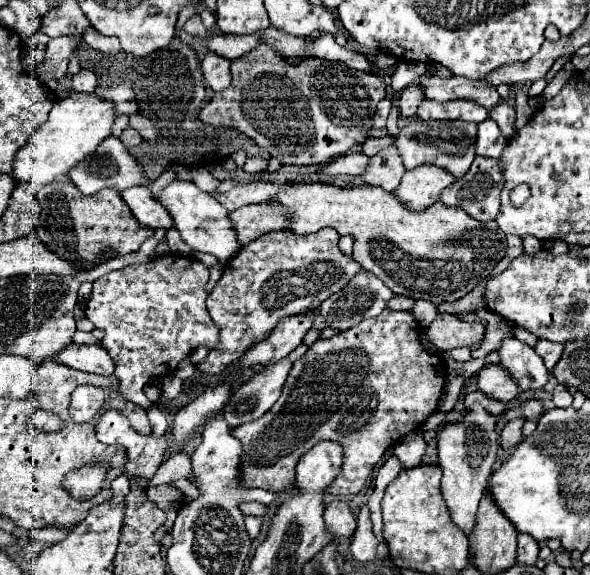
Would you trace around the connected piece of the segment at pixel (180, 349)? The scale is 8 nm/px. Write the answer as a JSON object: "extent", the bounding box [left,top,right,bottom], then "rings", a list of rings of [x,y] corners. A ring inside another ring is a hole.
{"extent":[68,254,220,424],"rings":[[[166,254],[146,264],[132,264],[94,280],[92,296],[86,304],[86,318],[96,328],[104,330],[102,346],[116,364],[114,376],[118,378],[118,388],[78,386],[72,392],[68,408],[72,422],[82,424],[98,412],[104,412],[106,402],[114,394],[148,410],[152,402],[144,396],[142,388],[150,378],[172,374],[198,346],[212,350],[220,342],[220,328],[214,324],[206,308],[206,284],[208,268],[194,258],[176,254]]]}

